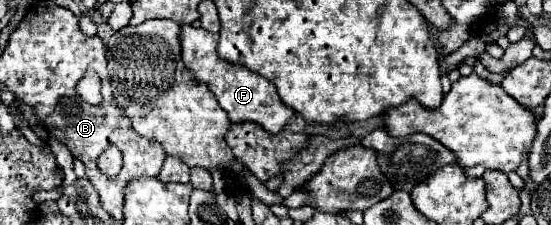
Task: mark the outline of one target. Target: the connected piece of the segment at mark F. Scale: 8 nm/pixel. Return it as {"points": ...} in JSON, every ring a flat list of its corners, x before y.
{"points":[[183,26,181,32,181,46,183,46,183,62,193,72,193,76,201,82,207,82,209,90,219,100,219,106,227,112,229,120,233,124,253,120,255,124,263,126,269,134,277,134,283,130,287,120,295,114,289,106,285,106,273,86,273,82,265,80,263,76,253,74,241,64,233,64,227,60,221,60,217,54,217,34,211,34,203,28]]}

